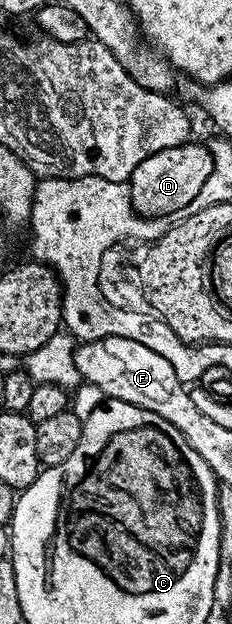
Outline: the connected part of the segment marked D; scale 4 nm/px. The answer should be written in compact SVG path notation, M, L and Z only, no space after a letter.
M187 142L180 146L160 150L148 158L144 158L144 162L140 162L140 166L136 166L136 170L132 170L128 187L130 201L138 215L147 218L156 216L174 218L185 213L191 207L189 204L201 197L204 182L208 182L208 174L212 174L214 169L215 153L209 152L202 144L194 143Z

